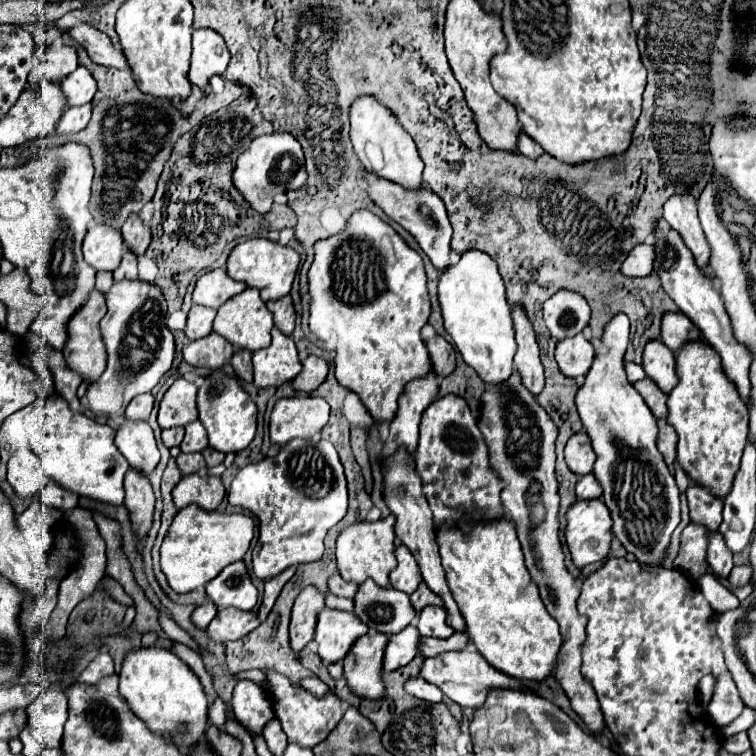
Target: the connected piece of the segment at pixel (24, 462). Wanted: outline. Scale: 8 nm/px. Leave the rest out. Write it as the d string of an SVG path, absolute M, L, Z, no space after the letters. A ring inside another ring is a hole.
M30 448L16 450L8 460L8 482L16 494L34 496L48 480L40 468L40 458Z

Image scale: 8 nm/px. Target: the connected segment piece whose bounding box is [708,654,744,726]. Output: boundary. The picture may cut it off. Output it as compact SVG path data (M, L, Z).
M718 654L714 658L712 672L718 678L718 682L716 682L714 696L712 696L710 706L708 706L708 714L716 726L728 726L734 718L738 718L742 714L744 700L742 700L736 684L732 682L728 668L724 666L722 654Z

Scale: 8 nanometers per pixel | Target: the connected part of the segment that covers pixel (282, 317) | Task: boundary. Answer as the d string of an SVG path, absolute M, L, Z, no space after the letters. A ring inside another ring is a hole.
M284 296L280 300L272 300L268 302L268 310L274 314L274 326L286 336L290 336L294 330L294 320L296 320L292 298Z

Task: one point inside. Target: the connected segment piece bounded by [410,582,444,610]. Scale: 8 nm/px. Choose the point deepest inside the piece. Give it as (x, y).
(423, 596)

